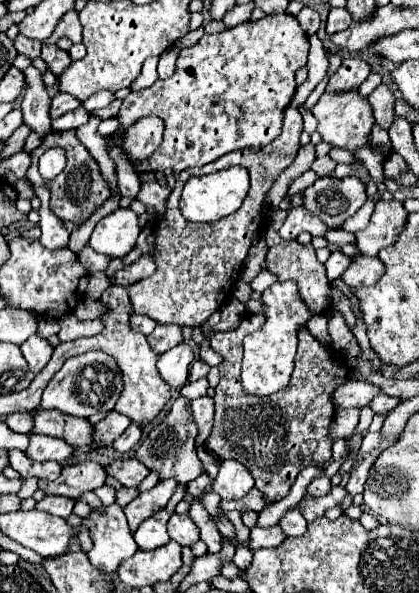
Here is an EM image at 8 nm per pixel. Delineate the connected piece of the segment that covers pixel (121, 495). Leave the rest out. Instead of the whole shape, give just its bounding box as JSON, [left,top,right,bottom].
[116,487,139,508]

